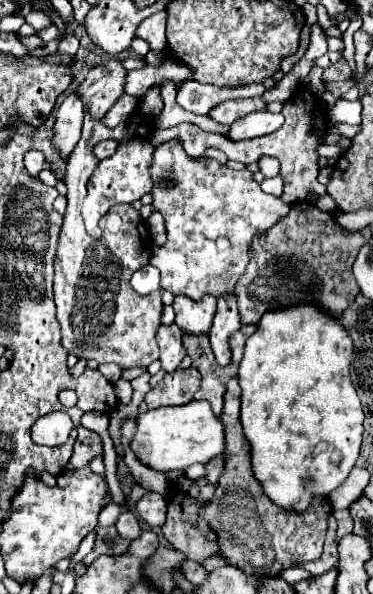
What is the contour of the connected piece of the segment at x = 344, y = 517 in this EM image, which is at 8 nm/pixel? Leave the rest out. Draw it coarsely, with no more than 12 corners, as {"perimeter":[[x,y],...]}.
{"perimeter":[[334,511],[338,519],[336,543],[344,533],[352,531],[350,511]]}

